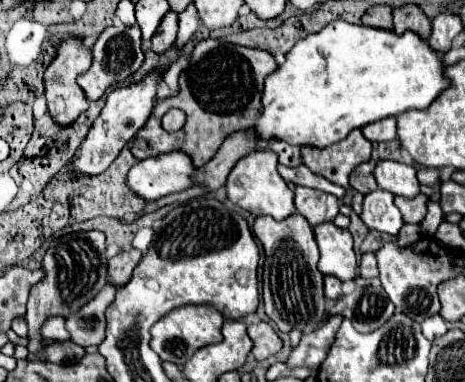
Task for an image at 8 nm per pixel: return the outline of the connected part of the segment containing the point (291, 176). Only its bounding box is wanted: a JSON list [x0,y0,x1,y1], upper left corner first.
[279,165,345,199]

